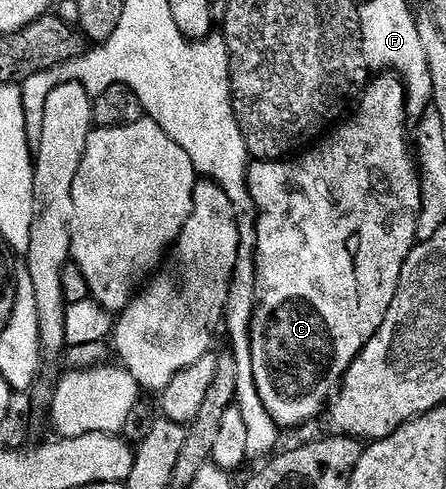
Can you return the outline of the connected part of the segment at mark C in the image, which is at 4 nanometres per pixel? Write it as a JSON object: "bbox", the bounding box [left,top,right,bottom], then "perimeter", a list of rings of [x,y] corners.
{"bbox":[246,74,422,429],"perimeter":[[[378,74],[367,84],[366,91],[362,93],[360,103],[353,115],[345,122],[339,123],[329,135],[319,139],[309,150],[293,158],[263,160],[249,165],[246,181],[254,203],[258,235],[258,241],[254,247],[258,304],[254,308],[254,321],[250,327],[252,374],[256,382],[256,390],[260,390],[260,402],[264,402],[264,410],[272,414],[279,429],[294,428],[297,424],[306,424],[309,420],[316,419],[321,412],[323,415],[324,409],[337,393],[342,377],[346,375],[352,362],[360,354],[360,350],[364,350],[364,346],[374,337],[376,330],[380,330],[384,322],[384,314],[388,314],[388,306],[392,306],[392,298],[398,292],[402,267],[418,240],[418,215],[422,209],[422,178],[418,171],[415,153],[412,151],[411,141],[410,144],[406,141],[406,130],[408,130],[406,88],[397,75]]]}

